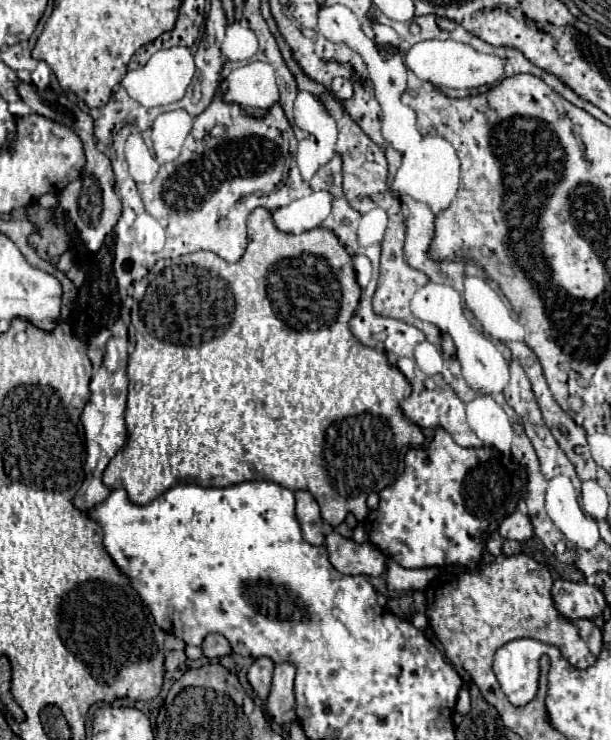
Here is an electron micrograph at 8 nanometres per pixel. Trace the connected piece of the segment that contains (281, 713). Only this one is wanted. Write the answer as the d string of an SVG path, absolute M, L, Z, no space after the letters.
M277 663L273 675L273 687L267 697L267 711L277 723L295 721L295 665L293 663Z

